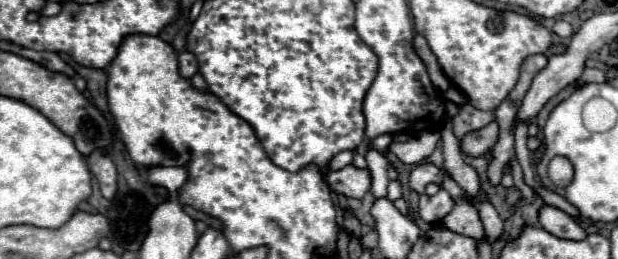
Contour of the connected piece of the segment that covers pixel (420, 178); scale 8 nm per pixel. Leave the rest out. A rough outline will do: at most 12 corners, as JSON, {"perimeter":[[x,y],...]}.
{"perimeter":[[430,164],[410,172],[408,186],[424,194],[428,184],[442,184],[444,172]]}

